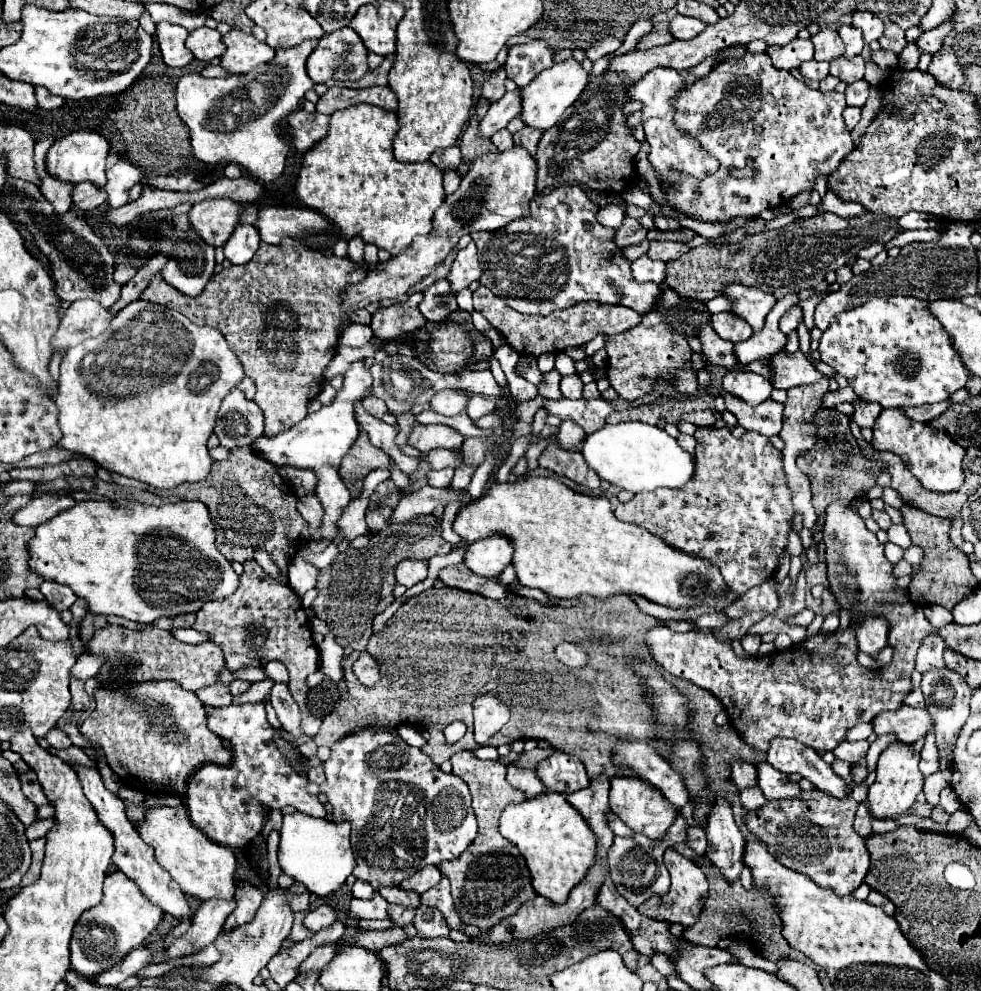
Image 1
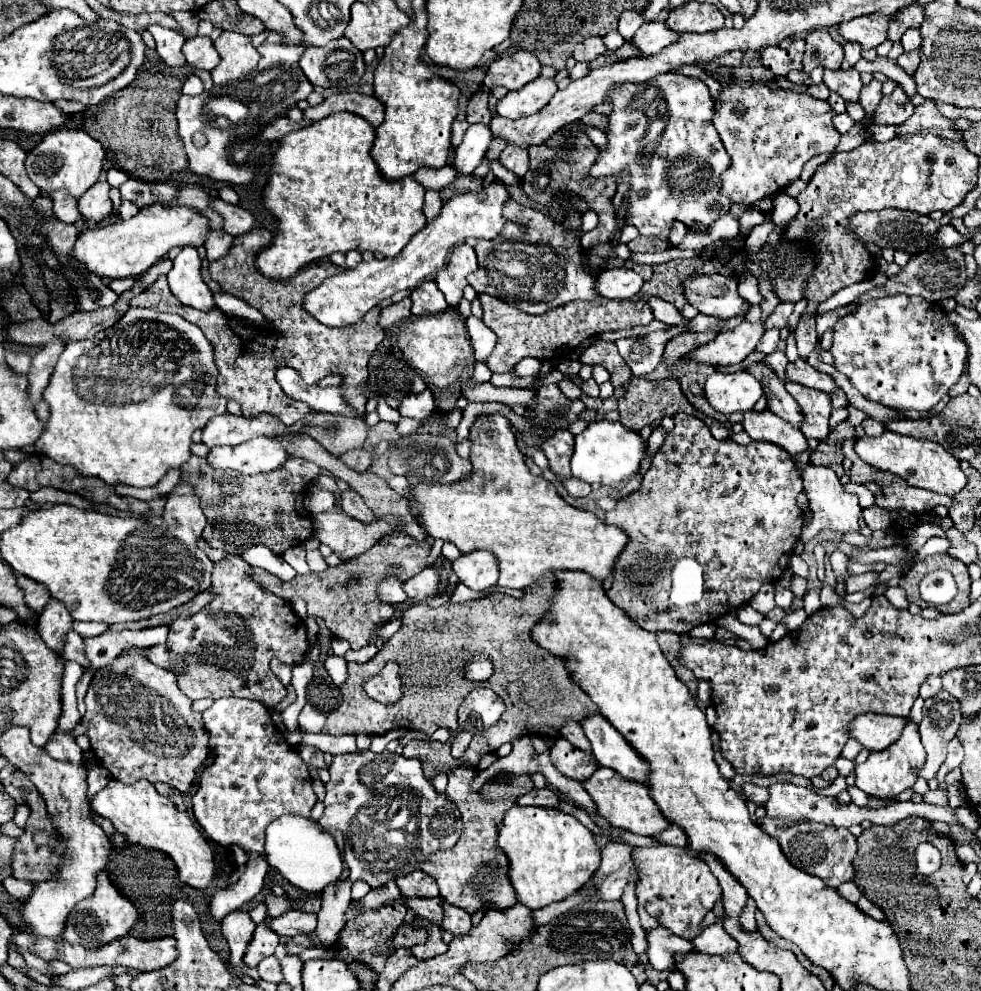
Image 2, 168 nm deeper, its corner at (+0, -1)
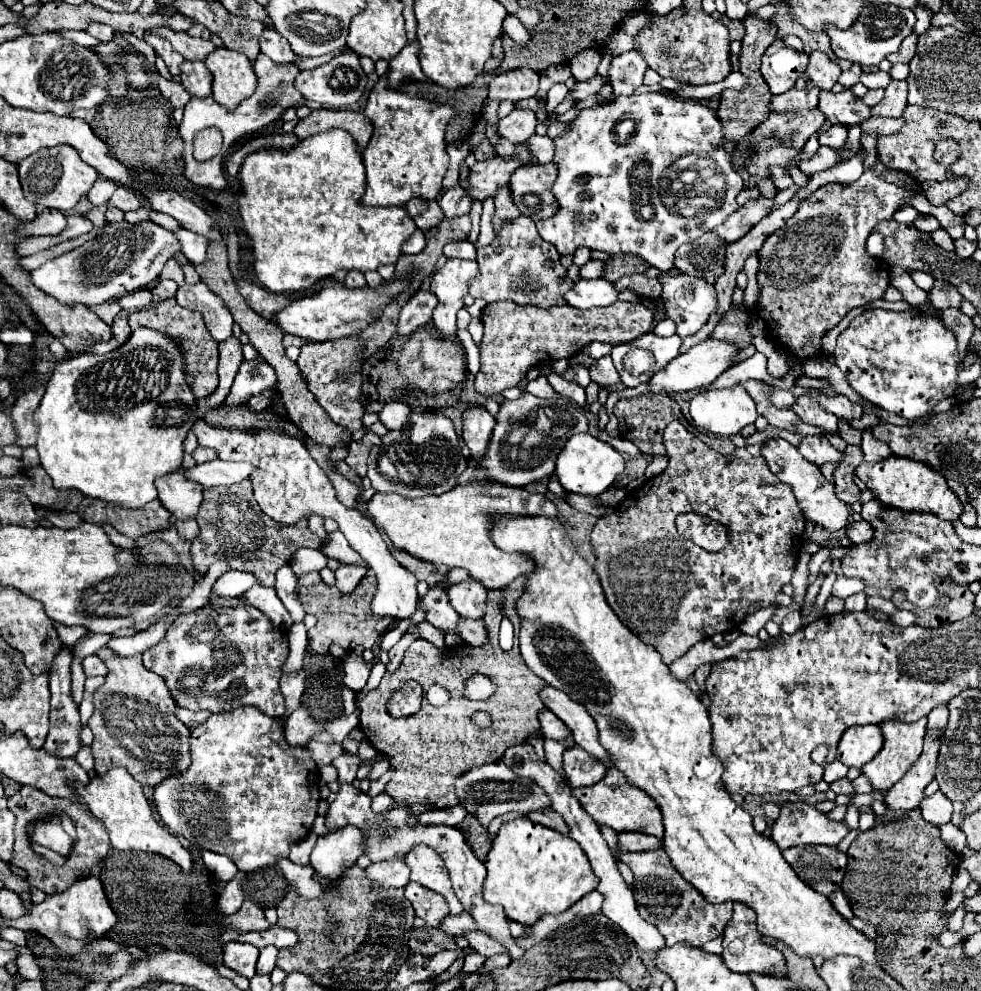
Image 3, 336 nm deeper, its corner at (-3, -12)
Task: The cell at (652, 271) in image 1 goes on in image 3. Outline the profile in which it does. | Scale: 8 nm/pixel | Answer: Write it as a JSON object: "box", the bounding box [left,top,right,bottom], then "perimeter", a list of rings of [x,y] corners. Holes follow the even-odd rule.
{"box":[563,279,617,309],"perimeter":[[[591,279],[591,281],[577,281],[573,289],[563,295],[565,303],[575,309],[591,309],[591,307],[607,307],[617,301],[617,291],[613,283],[605,279]]]}

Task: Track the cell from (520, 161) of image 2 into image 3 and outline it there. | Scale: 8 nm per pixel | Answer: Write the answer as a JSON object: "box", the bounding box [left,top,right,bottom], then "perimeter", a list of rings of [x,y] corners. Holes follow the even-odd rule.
{"box":[493,187,519,235],"perimeter":[[[503,187],[499,193],[497,193],[497,199],[495,199],[495,213],[493,213],[493,229],[495,229],[495,235],[501,231],[501,225],[505,221],[513,221],[519,217],[519,211],[513,203],[513,199],[509,199],[509,187]]]}

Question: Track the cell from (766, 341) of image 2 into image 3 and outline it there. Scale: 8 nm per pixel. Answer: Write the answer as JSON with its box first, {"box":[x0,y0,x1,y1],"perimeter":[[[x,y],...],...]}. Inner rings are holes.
{"box":[707,353,769,389],"perimeter":[[[755,353],[747,361],[725,369],[711,385],[707,385],[707,389],[723,389],[723,387],[731,387],[739,381],[749,381],[749,379],[763,381],[767,375],[769,375],[767,373],[767,359],[761,353]]]}

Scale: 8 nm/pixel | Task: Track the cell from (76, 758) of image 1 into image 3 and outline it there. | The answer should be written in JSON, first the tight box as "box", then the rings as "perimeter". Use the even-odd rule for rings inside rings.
{"box":[75,747,93,773],"perimeter":[[[81,747],[75,755],[75,761],[87,771],[87,773],[93,773],[93,757],[91,757],[91,751],[89,747]]]}

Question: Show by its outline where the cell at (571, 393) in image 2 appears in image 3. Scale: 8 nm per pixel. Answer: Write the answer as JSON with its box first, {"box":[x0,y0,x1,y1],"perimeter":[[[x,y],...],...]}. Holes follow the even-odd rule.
{"box":[525,377,557,397],"perimeter":[[[537,377],[535,381],[529,381],[527,385],[525,385],[525,391],[527,393],[531,393],[531,395],[537,395],[537,397],[555,397],[557,393],[553,391],[553,387],[547,383],[547,379],[545,377]]]}

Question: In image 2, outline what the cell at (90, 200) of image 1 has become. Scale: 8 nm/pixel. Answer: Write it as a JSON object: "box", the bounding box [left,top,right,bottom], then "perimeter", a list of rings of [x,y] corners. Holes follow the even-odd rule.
{"box":[50,190,84,224],"perimeter":[[[56,190],[56,192],[52,192],[50,198],[54,200],[54,212],[60,220],[64,220],[68,224],[76,224],[84,218],[78,210],[78,200],[74,196],[70,196],[66,190]]]}

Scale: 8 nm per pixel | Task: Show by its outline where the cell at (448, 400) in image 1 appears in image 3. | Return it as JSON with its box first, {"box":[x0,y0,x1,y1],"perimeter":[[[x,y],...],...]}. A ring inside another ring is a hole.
{"box":[379,401,411,429],"perimeter":[[[391,401],[379,411],[379,421],[387,429],[399,429],[405,423],[409,423],[409,415],[411,415],[411,407],[409,405],[399,403],[399,401]]]}

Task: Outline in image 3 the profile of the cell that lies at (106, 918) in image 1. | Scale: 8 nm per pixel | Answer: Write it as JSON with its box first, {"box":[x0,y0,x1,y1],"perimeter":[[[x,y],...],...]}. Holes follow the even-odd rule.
{"box":[3,875,117,955],"perimeter":[[[89,875],[89,877],[75,881],[67,891],[53,893],[43,903],[33,905],[31,913],[27,913],[19,919],[3,919],[3,923],[7,923],[7,927],[17,927],[23,931],[33,929],[33,931],[45,935],[47,939],[51,939],[53,945],[59,947],[63,953],[77,955],[77,953],[83,953],[83,945],[105,937],[105,933],[111,927],[115,927],[117,917],[115,917],[113,909],[109,907],[109,901],[105,897],[99,877]]]}

